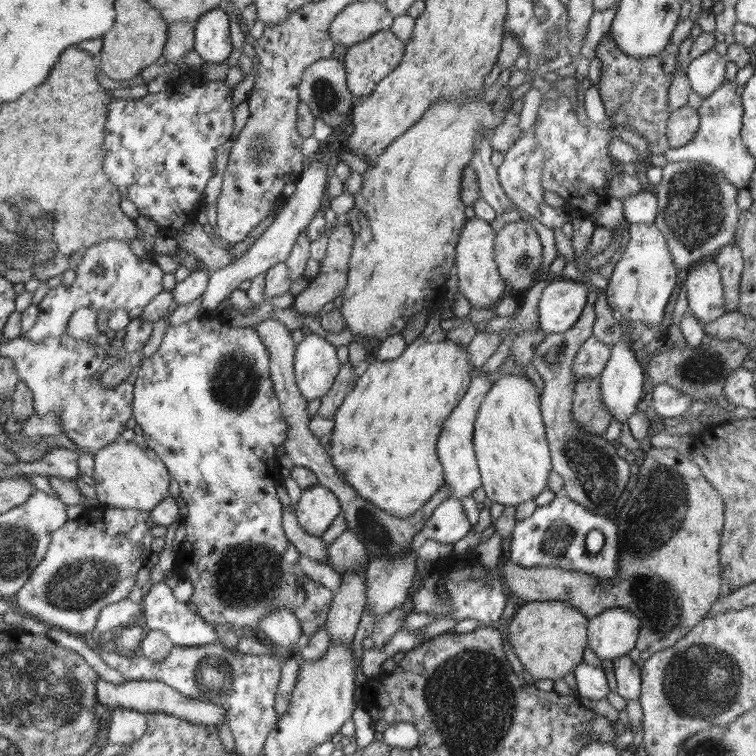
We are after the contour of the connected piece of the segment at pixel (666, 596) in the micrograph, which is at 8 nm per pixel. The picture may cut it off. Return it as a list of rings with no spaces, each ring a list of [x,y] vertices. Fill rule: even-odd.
[[[653,447],[646,453],[639,466],[638,484],[626,500],[616,518],[618,527],[619,562],[617,575],[611,584],[601,584],[597,576],[566,570],[560,567],[523,567],[511,560],[492,569],[506,591],[526,601],[558,600],[573,606],[590,619],[604,610],[614,607],[628,609],[640,622],[635,647],[640,651],[655,653],[674,646],[686,636],[698,622],[705,618],[707,610],[720,598],[722,570],[719,564],[719,548],[724,524],[724,502],[721,495],[704,478],[699,466],[673,448]]]

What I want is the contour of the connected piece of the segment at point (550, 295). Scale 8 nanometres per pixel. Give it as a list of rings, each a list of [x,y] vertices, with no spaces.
[[[549,278],[539,300],[540,328],[554,334],[564,334],[570,330],[587,305],[589,288],[582,282]]]

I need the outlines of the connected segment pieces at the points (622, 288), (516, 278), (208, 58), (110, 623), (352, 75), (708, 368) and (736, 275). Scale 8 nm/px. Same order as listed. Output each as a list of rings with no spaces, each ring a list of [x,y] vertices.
[[[629,223],[630,238],[626,248],[615,262],[615,268],[607,287],[604,289],[606,300],[619,318],[624,318],[634,324],[637,330],[647,325],[649,327],[665,324],[664,308],[676,286],[677,269],[671,252],[668,250],[664,235],[659,231],[655,223]]]
[[[522,219],[504,225],[498,233],[495,233],[494,254],[497,269],[512,294],[530,288],[540,276],[543,261],[541,242],[542,238],[533,224]]]
[[[218,7],[202,14],[194,25],[194,49],[206,63],[224,63],[232,52],[229,14]]]
[[[129,598],[109,604],[100,611],[95,630],[100,634],[120,631],[130,622],[142,621],[142,611],[142,605]]]
[[[390,29],[375,32],[366,40],[349,46],[342,62],[345,66],[348,90],[356,97],[366,97],[382,78],[386,78],[398,66],[404,53],[405,43],[392,34]]]
[[[706,336],[701,346],[686,346],[686,350],[668,350],[656,356],[650,362],[648,376],[652,378],[652,384],[666,382],[666,385],[674,386],[674,390],[686,394],[686,398],[705,400],[706,394],[712,394],[715,400],[722,396],[726,378],[742,367],[748,351],[749,348],[744,346],[742,340],[718,341],[718,338]]]
[[[732,241],[723,246],[713,258],[721,274],[724,306],[727,311],[736,311],[740,300],[740,283],[743,273],[741,248]]]

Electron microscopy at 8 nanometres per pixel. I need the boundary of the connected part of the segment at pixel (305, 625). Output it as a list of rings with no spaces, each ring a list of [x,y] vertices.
[[[305,574],[299,578],[299,586],[305,592],[305,602],[297,606],[293,613],[300,621],[302,633],[310,637],[325,625],[334,592]]]

